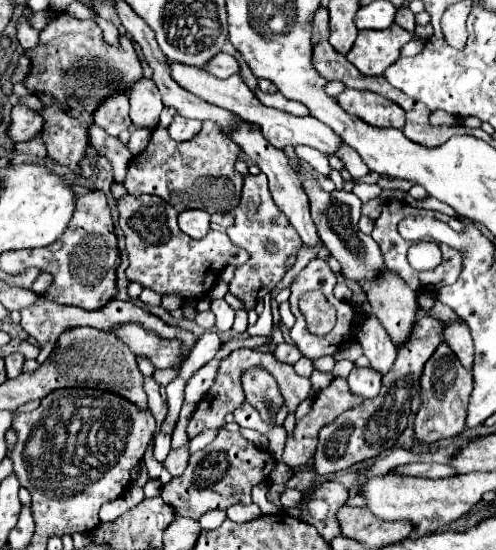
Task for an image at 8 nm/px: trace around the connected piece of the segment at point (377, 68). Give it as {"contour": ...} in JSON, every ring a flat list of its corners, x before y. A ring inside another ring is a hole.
{"contour":[[391,24,385,30,361,30,347,60,365,76,381,76,387,66,391,66,403,48,403,44,413,38,427,40,433,34,433,28,415,26,413,32,407,32,399,24]]}

